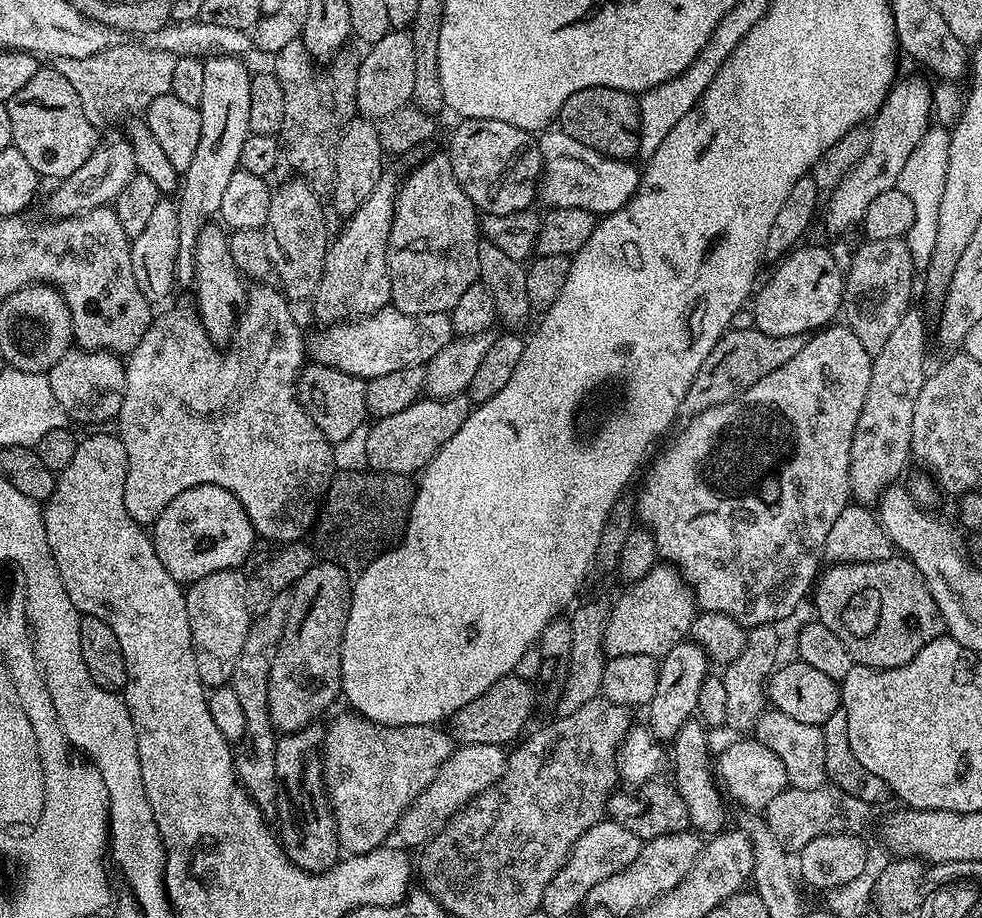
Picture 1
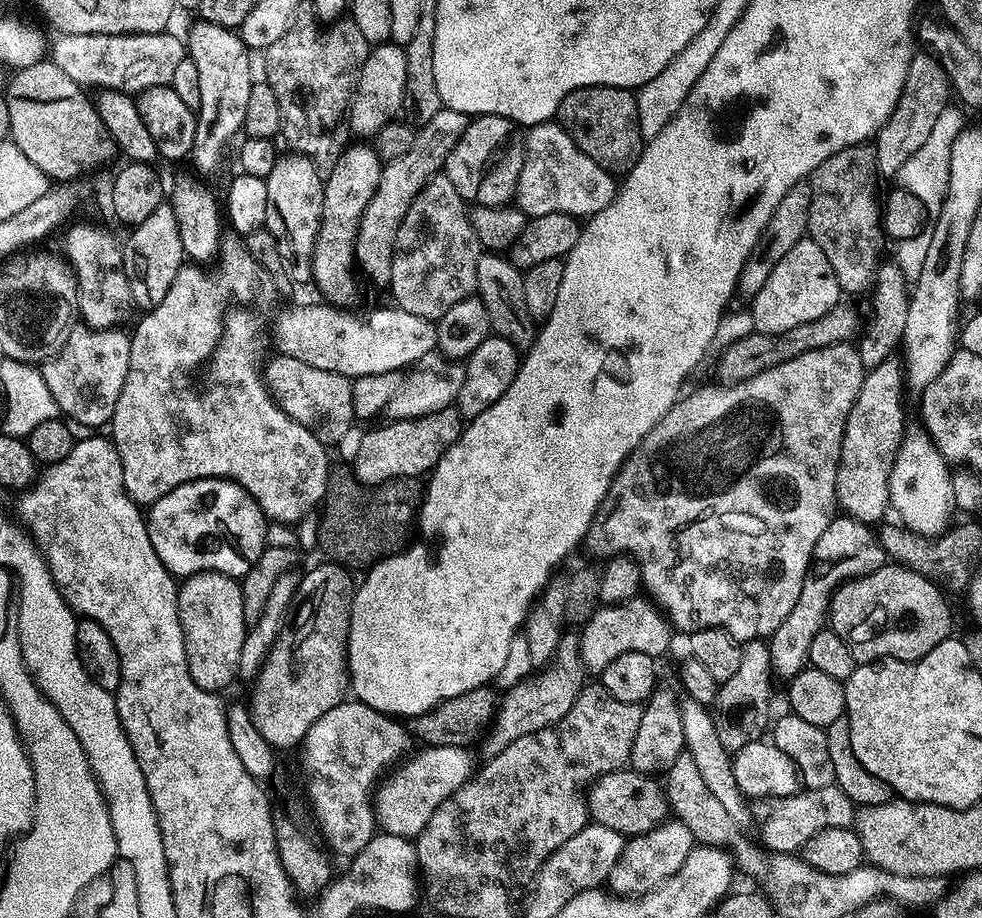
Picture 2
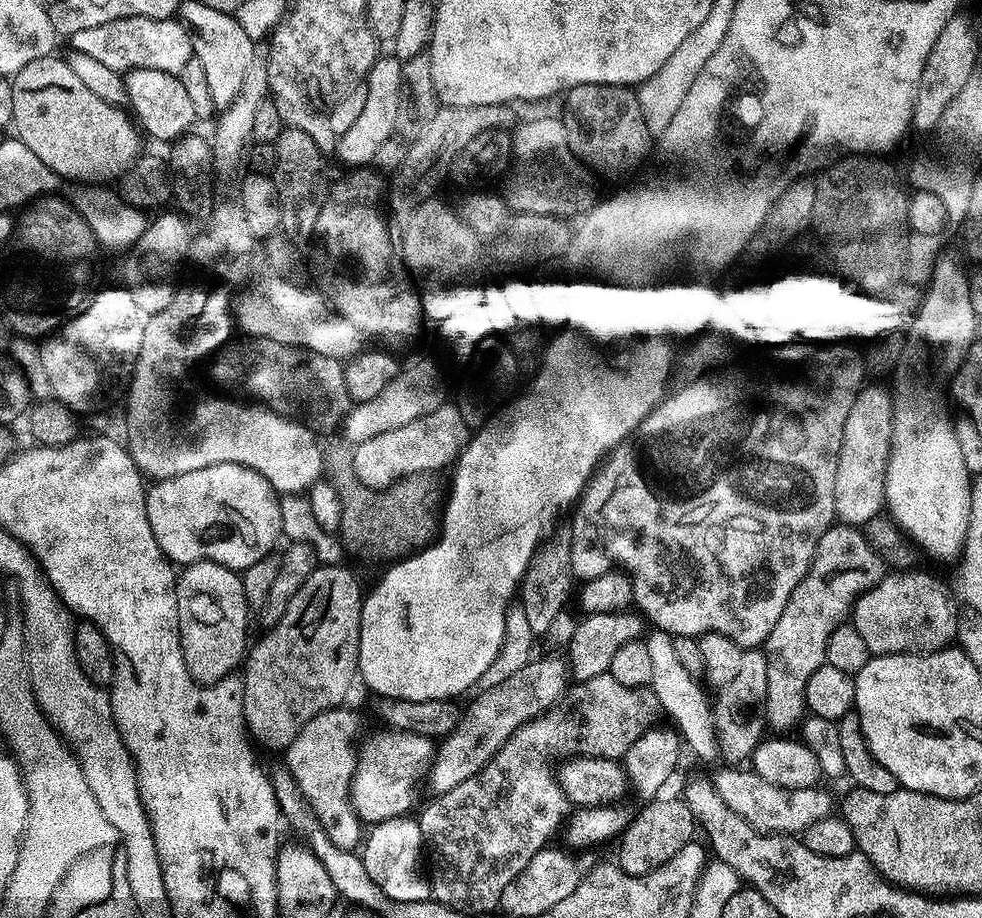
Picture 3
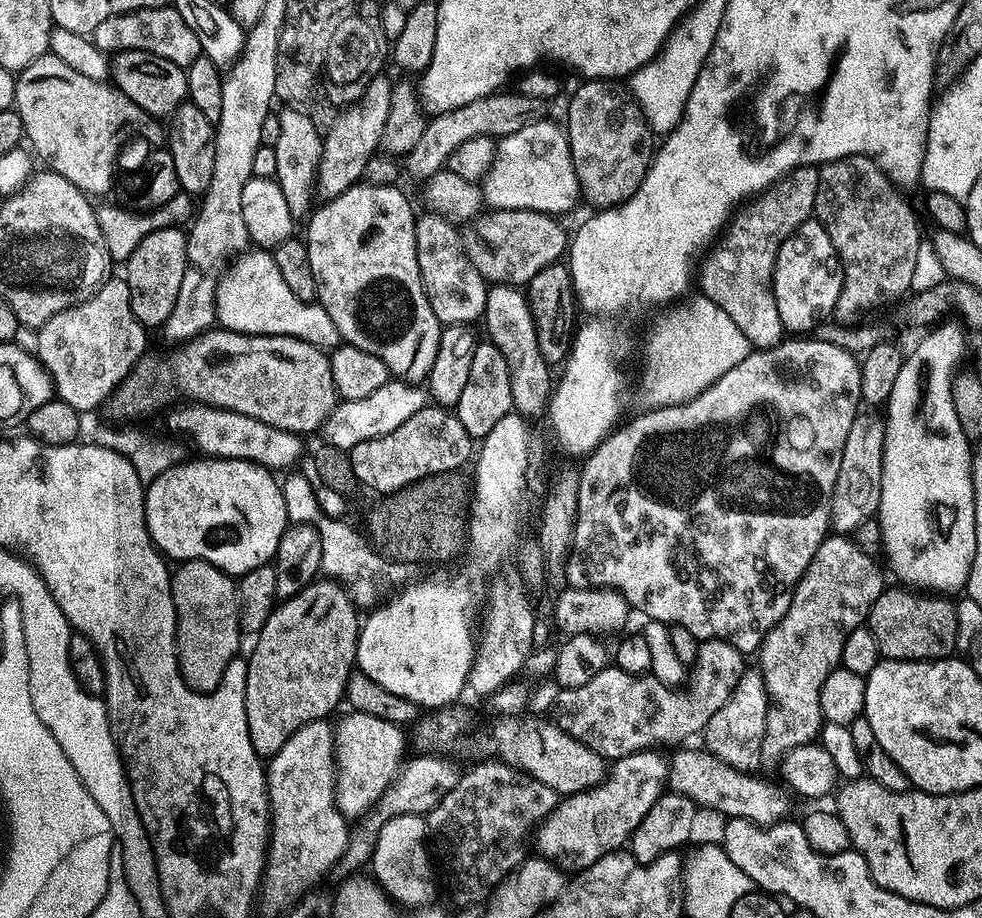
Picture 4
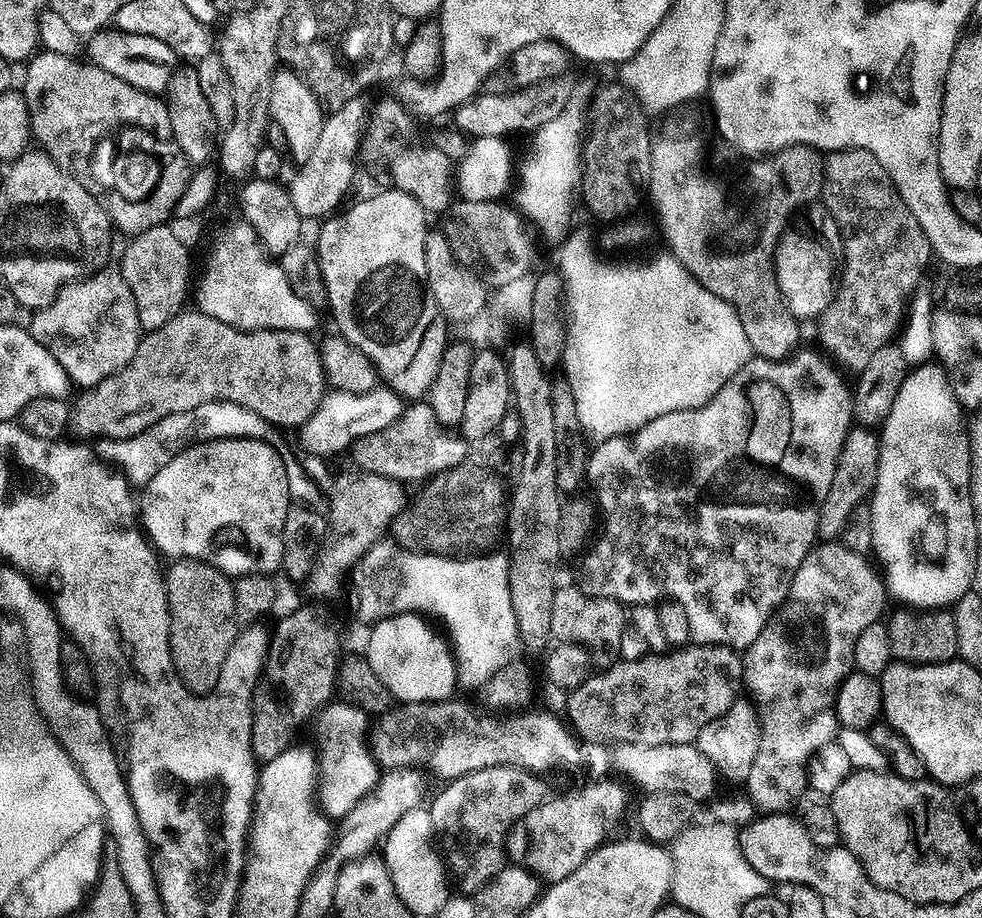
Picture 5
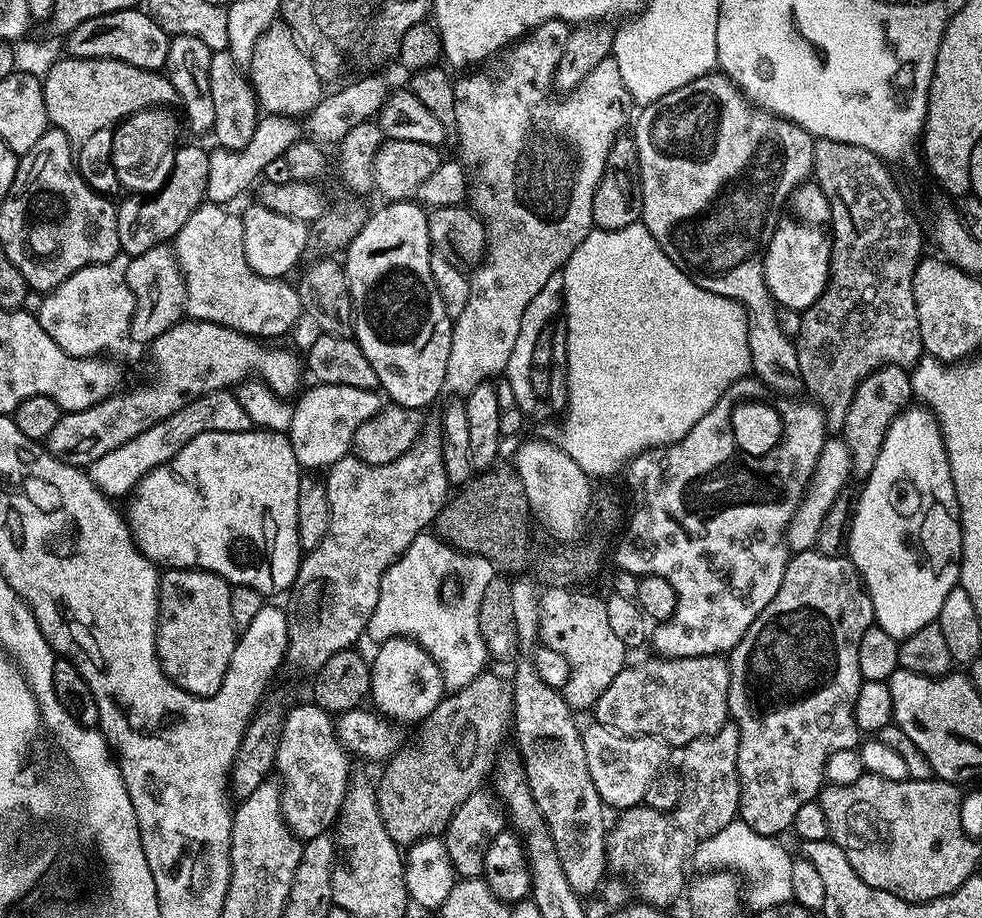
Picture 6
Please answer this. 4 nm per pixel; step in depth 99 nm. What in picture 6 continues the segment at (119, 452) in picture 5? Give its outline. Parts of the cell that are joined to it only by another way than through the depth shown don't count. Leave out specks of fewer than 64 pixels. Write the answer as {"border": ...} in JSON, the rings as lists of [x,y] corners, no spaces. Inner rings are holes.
{"border":[[[225,390],[202,394],[202,398],[194,398],[194,402],[182,406],[182,410],[170,414],[170,418],[150,426],[150,430],[142,430],[138,438],[130,438],[130,442],[122,442],[118,450],[110,450],[107,454],[102,454],[98,462],[87,465],[86,471],[103,496],[117,498],[116,496],[125,495],[124,497],[127,497],[135,492],[142,478],[146,478],[146,474],[150,474],[158,466],[174,458],[174,454],[178,454],[178,450],[182,450],[182,446],[186,446],[190,438],[198,438],[198,434],[207,432],[226,434],[251,432],[253,428],[253,422],[246,410],[242,408],[235,391]]]}

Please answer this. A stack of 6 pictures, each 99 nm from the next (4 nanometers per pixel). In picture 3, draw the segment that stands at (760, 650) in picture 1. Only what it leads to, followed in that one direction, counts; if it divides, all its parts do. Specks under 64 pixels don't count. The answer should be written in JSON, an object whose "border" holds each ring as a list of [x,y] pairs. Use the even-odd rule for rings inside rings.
{"border":[[[745,650],[742,667],[730,686],[719,689],[712,704],[712,717],[716,727],[716,741],[720,756],[728,766],[740,766],[751,761],[754,750],[766,736],[766,666],[768,657],[760,650]]]}

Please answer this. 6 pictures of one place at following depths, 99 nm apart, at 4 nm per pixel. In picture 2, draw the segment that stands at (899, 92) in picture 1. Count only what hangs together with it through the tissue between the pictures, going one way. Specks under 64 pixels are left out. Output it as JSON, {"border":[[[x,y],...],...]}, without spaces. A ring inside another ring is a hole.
{"border":[[[913,59],[904,83],[904,95],[896,104],[892,116],[874,137],[876,163],[883,177],[895,177],[902,166],[921,149],[926,138],[930,138],[930,130],[933,130],[934,122],[938,122],[938,114],[942,114],[949,103],[948,96],[950,97],[949,81],[944,78],[932,80],[931,62]]]}

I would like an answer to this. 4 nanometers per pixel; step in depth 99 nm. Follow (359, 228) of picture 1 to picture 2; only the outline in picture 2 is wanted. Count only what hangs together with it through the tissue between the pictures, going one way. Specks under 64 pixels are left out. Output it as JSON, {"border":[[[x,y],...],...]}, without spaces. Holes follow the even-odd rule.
{"border":[[[443,107],[430,118],[415,133],[415,140],[410,150],[400,158],[385,163],[380,170],[378,186],[374,198],[366,206],[363,218],[360,220],[360,233],[356,236],[356,251],[358,260],[364,263],[364,268],[384,286],[392,283],[392,249],[396,247],[398,230],[414,202],[414,198],[443,169],[450,150],[462,138],[468,125],[469,116],[458,110]]]}

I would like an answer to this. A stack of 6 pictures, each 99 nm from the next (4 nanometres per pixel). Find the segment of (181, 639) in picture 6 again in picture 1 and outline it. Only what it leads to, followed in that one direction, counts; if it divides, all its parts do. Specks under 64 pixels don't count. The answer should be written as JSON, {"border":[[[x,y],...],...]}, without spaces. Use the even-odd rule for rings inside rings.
{"border":[[[227,568],[214,574],[206,574],[206,578],[198,578],[193,584],[187,585],[184,601],[186,614],[190,622],[192,649],[198,666],[198,678],[204,683],[205,689],[223,688],[231,685],[234,666],[238,666],[238,654],[242,654],[242,646],[246,643],[248,628],[253,622],[253,615],[246,606],[246,590],[248,576],[243,571]]]}

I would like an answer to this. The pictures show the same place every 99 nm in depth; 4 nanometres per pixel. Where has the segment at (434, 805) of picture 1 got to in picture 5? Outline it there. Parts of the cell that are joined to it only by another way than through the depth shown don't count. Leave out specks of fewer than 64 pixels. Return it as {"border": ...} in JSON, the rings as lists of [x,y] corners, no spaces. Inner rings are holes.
{"border":[[[329,702],[316,713],[315,724],[314,757],[318,779],[314,796],[318,801],[319,811],[336,822],[341,816],[350,814],[354,806],[358,806],[358,802],[374,787],[378,779],[378,765],[366,741],[370,716],[353,704]]]}

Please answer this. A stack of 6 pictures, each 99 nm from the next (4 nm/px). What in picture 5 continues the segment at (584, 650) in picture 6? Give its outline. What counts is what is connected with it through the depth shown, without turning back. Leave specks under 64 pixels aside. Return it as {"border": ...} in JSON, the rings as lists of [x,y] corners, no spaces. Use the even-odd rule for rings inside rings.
{"border":[[[579,586],[572,588],[557,587],[554,594],[554,602],[550,606],[550,630],[552,631],[552,640],[562,644],[580,644],[581,647],[588,650],[597,661],[601,660],[601,665],[607,666],[613,663],[614,657],[619,653],[622,634],[626,627],[626,608],[610,598],[594,598],[582,594]]]}

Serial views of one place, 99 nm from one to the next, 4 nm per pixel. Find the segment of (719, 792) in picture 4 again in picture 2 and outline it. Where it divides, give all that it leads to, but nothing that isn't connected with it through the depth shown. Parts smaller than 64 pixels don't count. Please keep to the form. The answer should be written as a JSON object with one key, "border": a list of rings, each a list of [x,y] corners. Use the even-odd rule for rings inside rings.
{"border":[[[835,784],[825,788],[810,788],[789,796],[756,798],[750,804],[755,827],[760,827],[759,839],[770,852],[799,853],[818,830],[851,828],[856,819],[857,805]]]}

